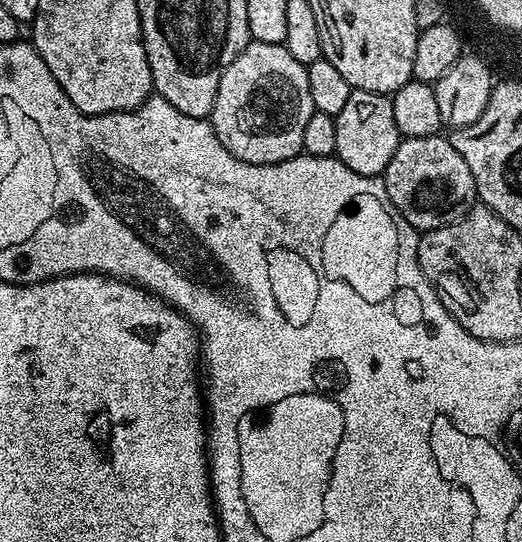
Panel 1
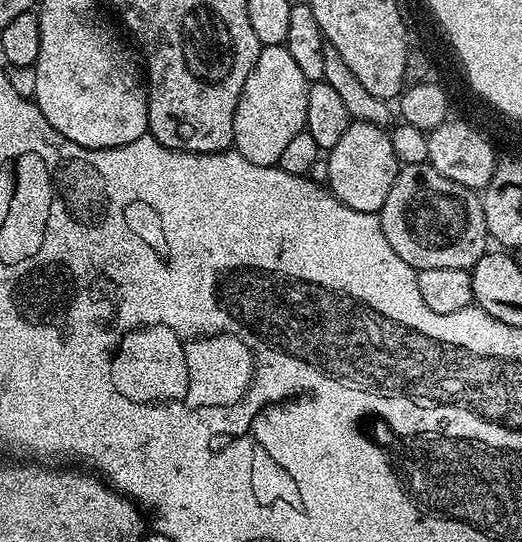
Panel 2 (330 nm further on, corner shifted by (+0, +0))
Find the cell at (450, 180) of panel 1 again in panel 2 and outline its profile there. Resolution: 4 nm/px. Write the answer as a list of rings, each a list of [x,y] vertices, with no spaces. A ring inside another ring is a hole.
[[[429,163],[405,164],[397,171],[394,178],[394,186],[390,186],[390,194],[386,194],[386,202],[381,206],[378,215],[382,222],[382,234],[386,234],[386,242],[390,242],[390,247],[394,249],[394,254],[398,254],[398,258],[402,258],[402,262],[406,262],[410,267],[417,270],[458,270],[459,268],[471,270],[478,262],[478,258],[482,258],[490,248],[490,237],[486,230],[483,199],[473,189],[446,178],[446,174],[438,174],[438,170],[434,170]]]

